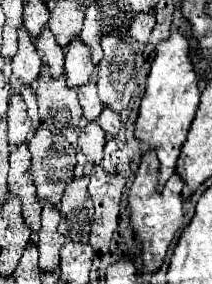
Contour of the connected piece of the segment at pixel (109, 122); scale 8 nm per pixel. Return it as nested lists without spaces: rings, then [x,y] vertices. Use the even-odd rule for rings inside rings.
[[[103,109],[103,113],[99,115],[99,119],[97,119],[97,123],[101,125],[101,129],[107,133],[107,135],[117,135],[119,133],[119,127],[121,127],[121,123],[119,123],[119,115],[117,113],[113,113],[111,109]]]

